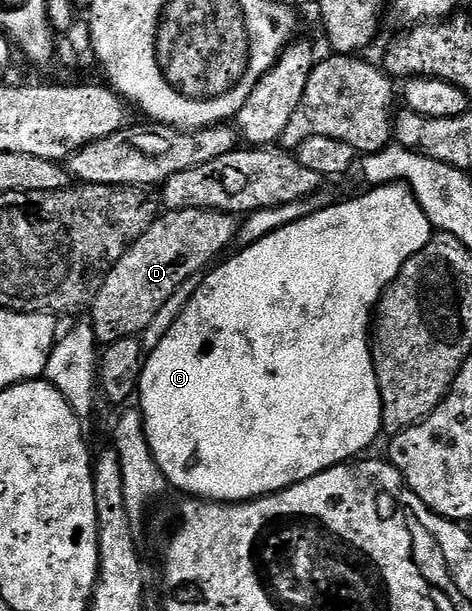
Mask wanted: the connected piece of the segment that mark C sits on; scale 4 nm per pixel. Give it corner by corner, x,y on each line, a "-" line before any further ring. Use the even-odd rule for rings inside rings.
397,183
397,184
394,184
394,185
377,185
377,186
375,186
375,187
372,187
372,188
369,188
369,189
368,189
368,190
367,190
367,191
368,191
368,192
369,192
369,193
364,193
364,194
362,194
362,195
361,195
361,197
356,197
356,198
354,198
354,199
353,199
353,201
344,201
344,202
342,202
342,203
341,203
341,205
332,205
332,206
330,206
330,207
329,207
329,209
324,209
324,210
322,210
322,211
321,211
321,213
320,213
320,210
319,210
319,211
316,211
316,212
313,212
313,214
312,214
312,216
310,216
310,217
305,217
305,218
304,218
304,220
302,220
302,221
296,221
296,222
295,222
295,224
293,224
293,225
287,225
287,227
285,227
285,228
284,228
284,229
280,229
280,230
279,230
279,231
278,231
278,232
277,232
277,233
272,233
272,234
271,234
271,235
270,235
270,236
268,236
268,237
264,237
264,238
262,238
262,239
261,239
261,240
260,240
260,241
255,241
255,242
253,242
253,243
252,243
252,244
249,244
249,245
248,245
248,246
247,246
247,247
248,247
248,248
249,248
249,249
244,249
244,250
242,250
242,251
241,251
241,253
240,253
240,254
238,254
238,255
237,255
237,257
236,257
236,258
234,258
234,259
233,259
233,261
232,261
232,262
230,262
230,263
229,263
229,265
228,265
228,266
226,266
226,267
225,267
225,269
220,269
220,270
218,270
218,271
217,271
217,273
216,273
216,282
214,282
214,283
213,283
213,285
212,285
212,286
210,286
210,287
209,287
209,289
208,289
208,290
206,290
206,291
205,291
205,293
204,293
204,294
202,294
202,295
201,295
201,297
200,297
200,298
198,298
198,299
197,299
197,301
196,301
196,306
192,306
192,305
188,305
188,306
186,306
186,307
185,307
185,309
184,309
184,314
182,314
182,315
181,315
181,317
180,317
180,318
178,318
178,319
177,319
177,321
176,321
176,323
175,323
175,324
174,324
174,325
173,325
173,327
172,327
172,330
170,330
170,331
169,331
169,333
168,333
168,338
166,338
166,339
165,339
165,341
164,341
164,342
162,342
162,343
161,343
161,345
160,345
160,346
158,346
158,347
157,347
157,349
156,349
156,350
154,350
154,351
153,351
153,353
152,353
152,350
151,350
151,353
150,353
150,356
149,356
149,357
148,357
148,358
147,358
147,361
146,361
146,364
145,364
145,367
144,367
144,376
143,376
143,377
141,377
141,378
140,378
140,392
139,392
139,394
138,394
138,402
139,402
139,401
140,401
140,404
138,404
138,405
139,405
139,408
140,408
140,409
141,409
141,410
142,410
142,412
143,412
143,416
144,416
144,431
145,431
145,435
146,435
146,437
147,437
147,443
148,443
148,448
149,448
149,449
151,449
151,453
152,453
152,457
153,457
153,459
155,459
155,461
156,461
156,463
157,463
157,465
158,465
158,467
159,467
159,468
160,468
160,469
161,469
161,471
162,471
162,472
163,472
163,473
164,473
164,477
165,477
165,479
166,479
166,480
167,480
167,481
168,481
168,483
169,483
169,486
171,486
171,488
172,488
172,489
173,489
173,490
175,490
175,488
176,488
176,489
181,489
181,491
182,491
182,492
184,492
184,493
188,493
188,494
184,494
184,495
191,495
191,496
192,496
192,497
193,497
193,498
196,498
196,499
203,499
203,500
205,500
205,501
214,501
214,502
217,502
217,503
243,503
243,502
246,502
246,501
254,501
254,500
256,500
256,498
258,498
258,497
266,497
266,496
268,496
268,494
270,494
270,493
281,493
281,492
282,492
282,491
283,491
283,489
288,489
288,488
289,488
289,487
290,487
290,486
292,486
292,485
297,485
297,484
298,484
298,483
302,483
302,482
303,482
303,481
305,481
305,480
306,480
306,479
310,479
310,478
311,478
311,477
313,477
313,476
314,476
314,475
318,475
318,474
319,474
319,473
325,473
325,472
326,472
326,470
328,470
328,469
333,469
333,468
334,468
334,466
335,466
335,465
342,465
342,464
345,464
345,463
348,463
348,462
351,462
351,461
352,461
352,460
353,460
353,459
356,459
356,458
359,458
359,457
360,457
360,456
361,456
361,454
363,454
363,453
360,453
360,452
362,452
362,451
363,451
363,449
368,449
368,448
370,448
370,447
371,447
371,445
372,445
372,440
374,440
374,439
375,439
375,437
376,437
376,436
378,436
378,435
379,435
379,436
381,436
381,433
382,433
382,426
383,426
383,424
384,424
384,402
383,402
383,401
381,401
381,399
380,399
380,384
379,384
379,383
378,383
378,379
377,379
377,378
376,378
376,363
375,363
375,361
373,361
373,359
372,359
372,346
371,346
371,344
370,344
370,326
371,326
371,325
372,325
372,324
373,324
373,321
374,321
374,310
375,310
375,308
376,308
376,306
377,306
377,305
379,305
379,303
380,303
380,299
381,299
381,297
383,297
383,296
384,296
384,291
385,291
385,289
387,289
387,288
388,288
388,286
389,286
389,285
391,285
391,284
392,284
392,282
393,282
393,281
395,281
395,280
396,280
396,276
397,276
397,275
398,275
398,274
400,274
400,269
401,269
401,268
403,268
403,266
404,266
404,264
406,264
406,263
407,263
407,262
408,262
408,261
409,261
409,259
410,259
410,258
412,258
412,256
413,256
413,255
414,255
414,254
415,254
415,253
417,253
417,252
418,252
418,251
422,251
422,250
423,250
423,249
424,249
424,248
425,248
425,247
426,247
426,243
427,243
427,242
428,242
428,240
430,240
430,238
431,238
431,237
432,237
432,235
433,235
433,232
434,232
434,230
433,230
433,227
432,227
432,224
431,224
431,223
430,223
430,219
429,219
429,218
428,218
428,217
427,217
427,216
426,216
426,214
425,214
425,213
424,213
424,212
423,212
423,211
422,211
422,207
421,207
421,206
420,206
420,204
419,204
419,203
418,203
418,199
417,199
417,198
416,198
416,196
415,196
415,195
414,195
414,194
412,194
412,190
411,190
411,189
409,189
409,188
408,188
408,186
407,186
407,185
405,185
405,184
403,184
403,183

